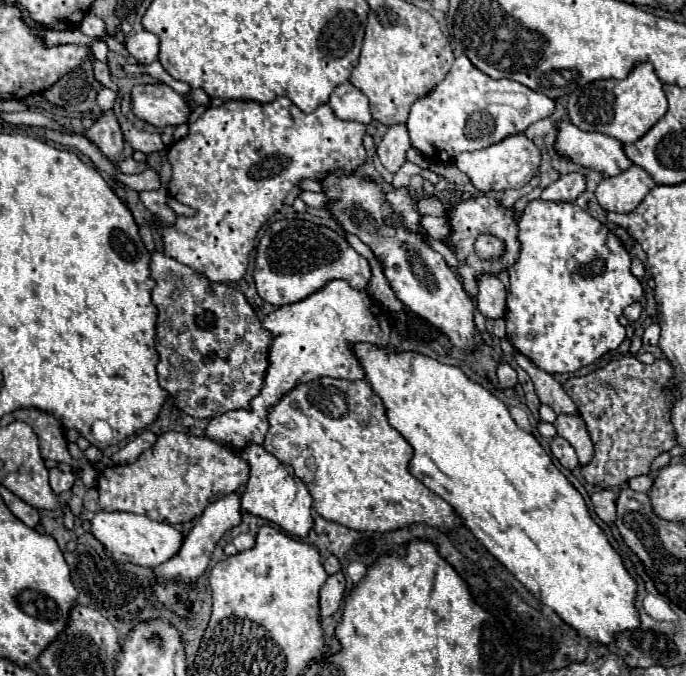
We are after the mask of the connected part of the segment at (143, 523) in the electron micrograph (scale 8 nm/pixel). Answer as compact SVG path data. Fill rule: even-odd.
M98 511L90 519L90 533L104 545L104 549L124 563L136 563L142 567L156 567L174 557L182 545L182 533L168 523L158 523L146 515L136 513L106 513Z

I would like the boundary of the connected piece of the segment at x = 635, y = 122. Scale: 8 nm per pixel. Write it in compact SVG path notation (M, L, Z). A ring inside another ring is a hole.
M642 61L632 67L626 79L606 79L588 83L582 89L576 89L568 97L568 115L570 121L582 131L598 131L608 137L618 139L628 145L640 139L668 109L668 101L662 91L662 81L656 77L652 63Z

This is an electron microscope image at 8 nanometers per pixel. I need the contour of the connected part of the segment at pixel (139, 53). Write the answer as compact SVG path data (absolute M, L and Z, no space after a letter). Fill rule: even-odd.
M150 31L132 33L124 45L138 63L152 63L158 59L158 37Z

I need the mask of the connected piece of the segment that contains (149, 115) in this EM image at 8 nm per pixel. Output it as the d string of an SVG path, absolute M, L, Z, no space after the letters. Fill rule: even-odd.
M164 83L136 85L132 89L132 111L154 127L184 125L192 113L186 97Z

